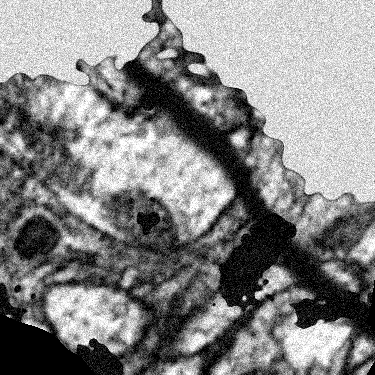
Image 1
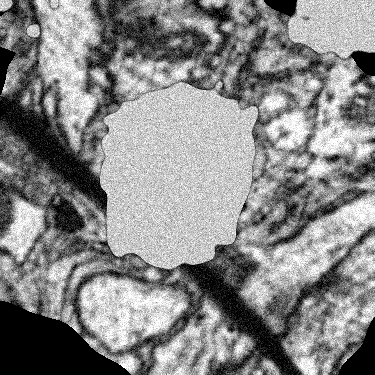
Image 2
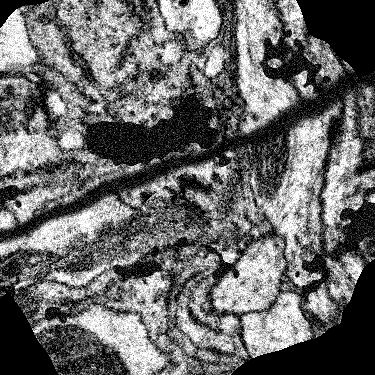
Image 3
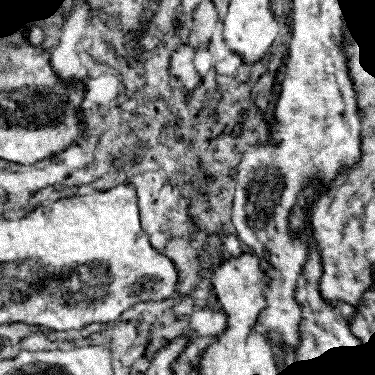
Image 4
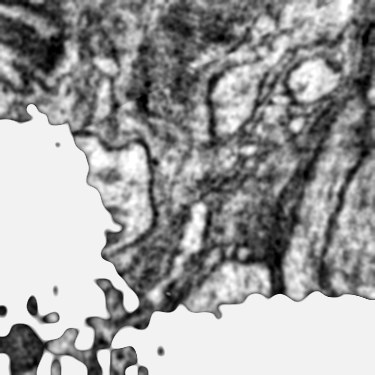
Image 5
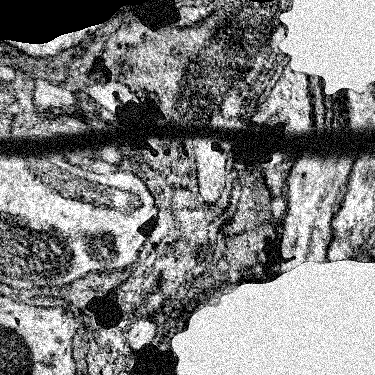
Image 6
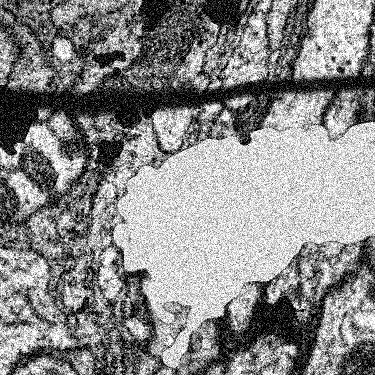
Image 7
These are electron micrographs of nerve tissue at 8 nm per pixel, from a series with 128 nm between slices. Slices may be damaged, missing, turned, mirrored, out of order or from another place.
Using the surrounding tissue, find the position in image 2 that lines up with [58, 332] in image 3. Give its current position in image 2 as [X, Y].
[0, 181]

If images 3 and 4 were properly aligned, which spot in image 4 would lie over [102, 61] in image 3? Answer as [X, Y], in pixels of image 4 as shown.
[151, 19]

